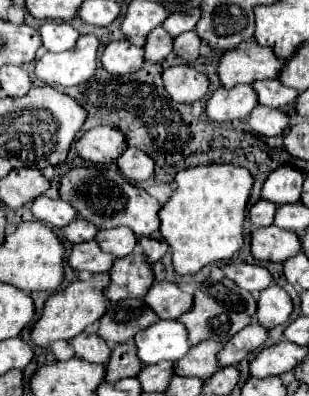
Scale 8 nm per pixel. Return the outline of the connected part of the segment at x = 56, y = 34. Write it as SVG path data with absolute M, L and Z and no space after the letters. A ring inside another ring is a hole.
M46 22L40 28L40 36L42 36L42 44L48 52L66 52L72 50L72 46L76 44L76 40L80 38L78 30L74 30L68 22Z

